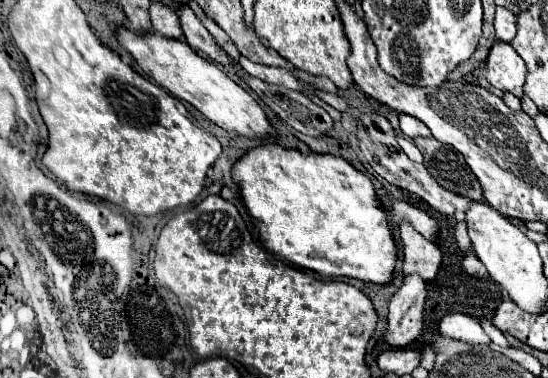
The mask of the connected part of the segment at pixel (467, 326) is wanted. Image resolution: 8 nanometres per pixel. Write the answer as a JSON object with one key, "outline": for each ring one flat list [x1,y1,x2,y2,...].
{"outline":[[448,313,438,325,440,335,452,337,464,343,490,343,490,337,482,331,480,323,464,313]]}

